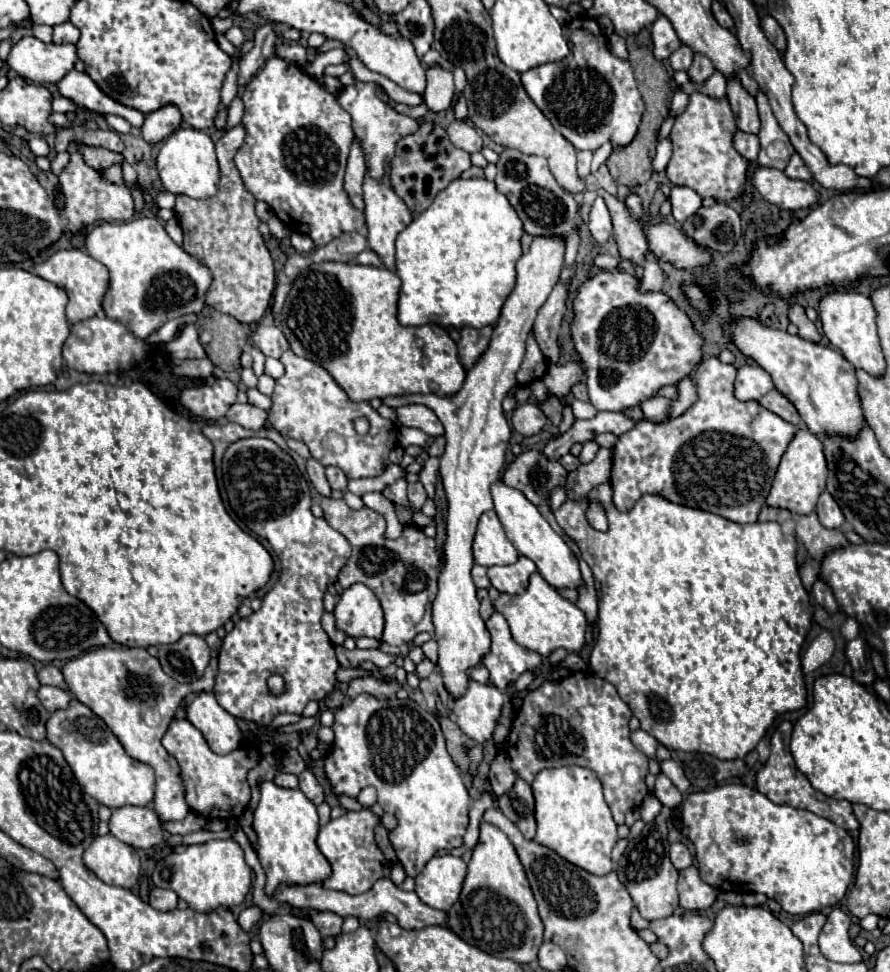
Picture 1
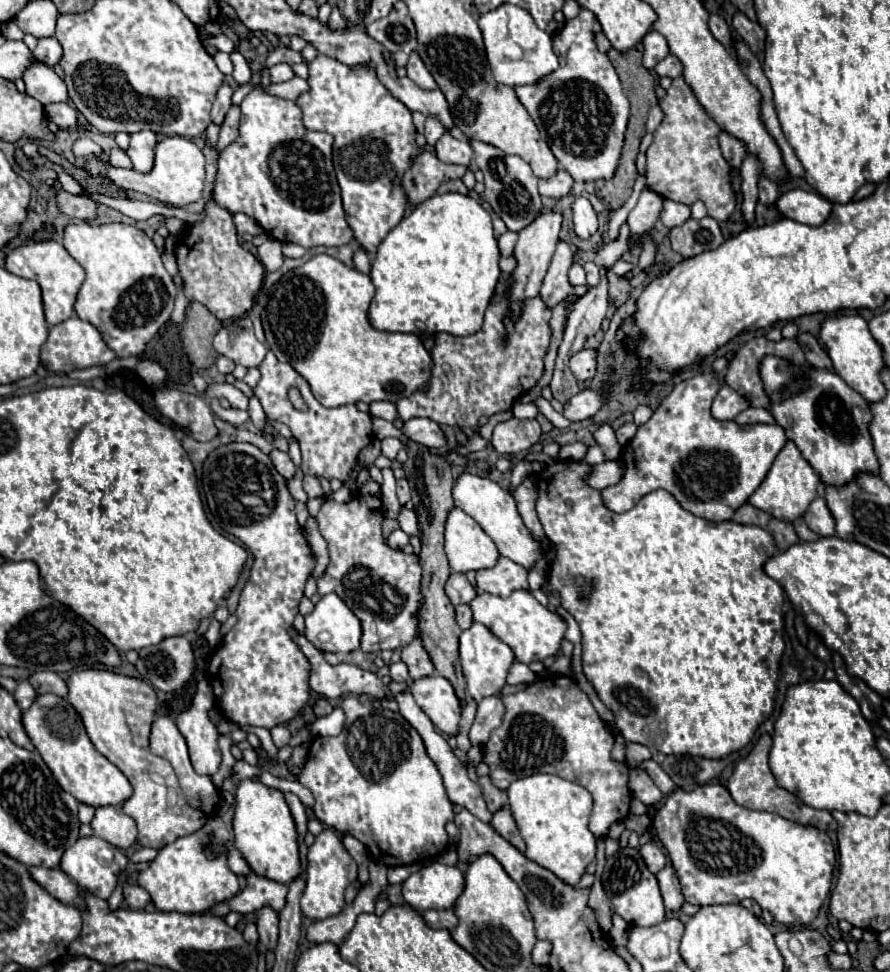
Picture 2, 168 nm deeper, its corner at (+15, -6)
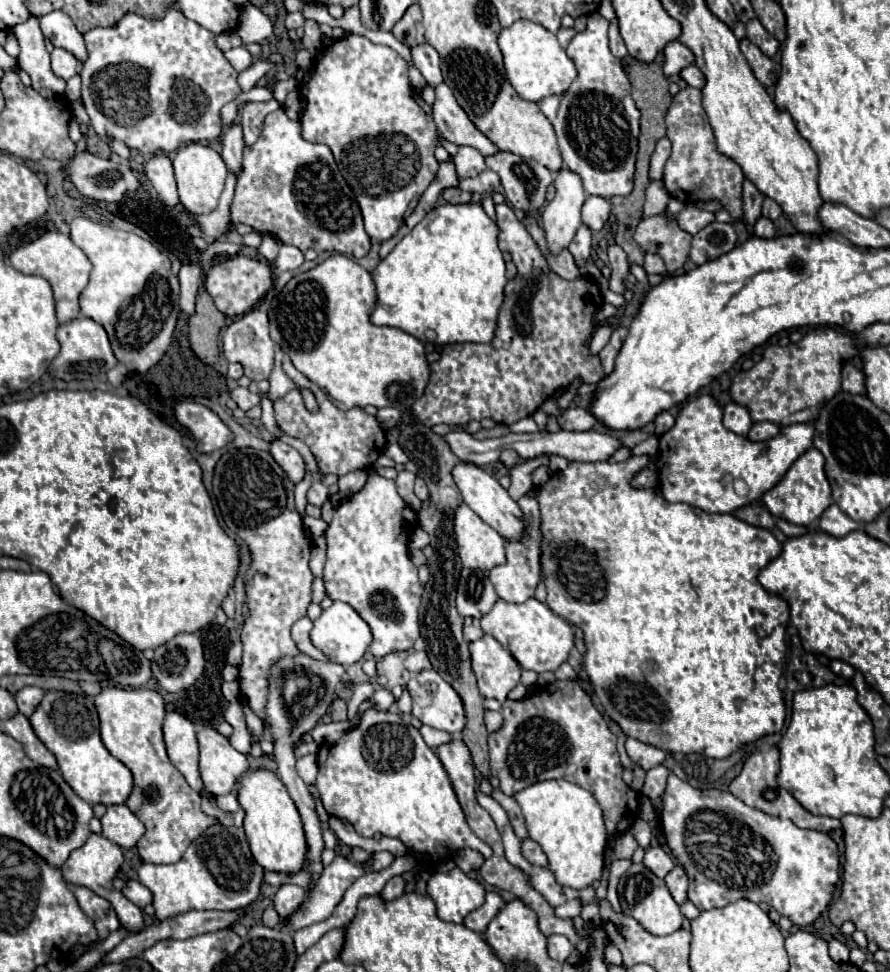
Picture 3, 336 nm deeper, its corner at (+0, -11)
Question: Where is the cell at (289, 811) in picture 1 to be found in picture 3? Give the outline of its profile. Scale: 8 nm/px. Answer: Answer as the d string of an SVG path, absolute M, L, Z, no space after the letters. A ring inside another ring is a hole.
M254 769L244 773L236 783L236 797L244 809L244 831L250 851L266 871L276 873L298 873L306 857L304 827L300 823L300 813L292 803L284 783L270 769Z

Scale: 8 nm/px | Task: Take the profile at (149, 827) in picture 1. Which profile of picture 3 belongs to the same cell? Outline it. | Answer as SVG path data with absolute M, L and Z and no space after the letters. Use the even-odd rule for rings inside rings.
M110 805L104 813L102 835L120 847L134 847L144 835L142 821L126 805Z

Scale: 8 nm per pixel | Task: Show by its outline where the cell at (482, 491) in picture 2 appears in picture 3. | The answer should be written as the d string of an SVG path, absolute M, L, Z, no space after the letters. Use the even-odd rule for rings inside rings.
M460 463L452 469L452 477L454 477L454 483L458 485L462 497L464 497L464 503L484 521L488 523L494 531L498 531L504 539L522 539L522 521L520 521L520 507L518 503L514 503L508 495L506 489L500 487L500 483L488 475L484 469L480 469L478 465L472 465L472 463Z

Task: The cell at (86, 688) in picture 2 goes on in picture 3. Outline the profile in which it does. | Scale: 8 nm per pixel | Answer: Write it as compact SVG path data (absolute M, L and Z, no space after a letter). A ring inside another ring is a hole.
M106 687L94 697L100 717L100 733L106 749L120 759L134 775L134 789L126 801L128 809L144 823L146 833L138 841L138 853L146 863L176 863L186 847L210 825L218 823L200 809L200 793L188 787L180 771L170 763L164 739L164 701L158 691L150 689L120 689ZM174 767L174 783L172 783Z

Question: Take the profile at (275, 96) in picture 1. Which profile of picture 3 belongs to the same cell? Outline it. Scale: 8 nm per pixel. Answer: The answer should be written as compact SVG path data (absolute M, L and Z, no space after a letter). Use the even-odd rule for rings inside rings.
M282 109L266 117L260 139L250 149L244 149L244 171L236 183L232 221L250 225L258 233L268 233L286 245L298 247L302 253L306 249L314 249L318 253L338 251L352 255L354 259L362 259L370 251L370 237L364 231L360 207L352 189L340 175L330 149L326 145L304 141L300 135L300 121L288 119Z

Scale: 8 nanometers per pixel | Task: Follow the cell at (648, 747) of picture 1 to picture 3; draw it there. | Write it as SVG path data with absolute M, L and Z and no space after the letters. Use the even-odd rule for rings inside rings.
M672 773L662 795L662 827L670 851L688 873L688 899L700 911L724 907L738 899L748 899L752 903L768 903L780 915L788 917L794 925L804 927L812 925L814 919L826 911L834 897L836 883L840 881L838 847L826 833L800 829L788 819L770 817L758 809L744 805L728 791L694 789Z

